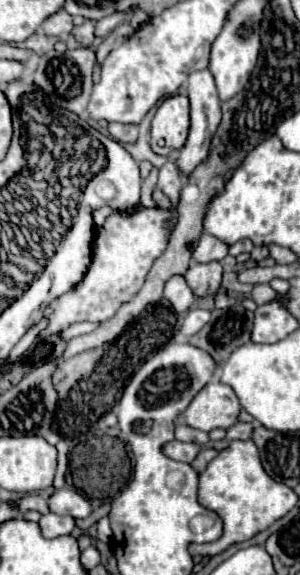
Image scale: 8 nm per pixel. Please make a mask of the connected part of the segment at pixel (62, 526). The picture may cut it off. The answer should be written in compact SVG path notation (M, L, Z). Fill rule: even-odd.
M47 513L47 515L41 517L39 525L41 525L41 531L47 539L55 539L55 537L61 537L61 535L71 535L71 531L75 529L75 519Z

